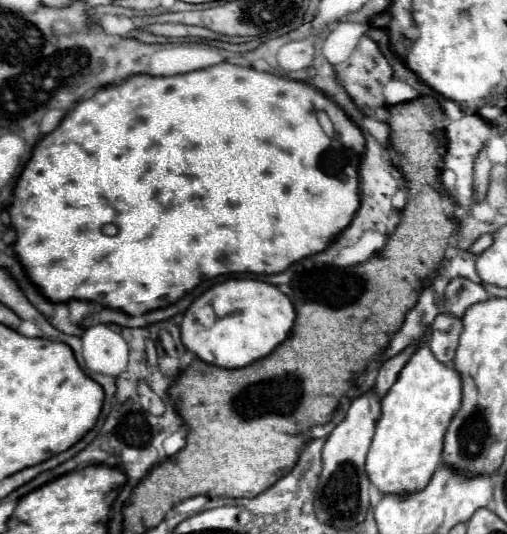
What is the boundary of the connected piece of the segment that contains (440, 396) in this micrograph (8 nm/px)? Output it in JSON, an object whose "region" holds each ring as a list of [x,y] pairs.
{"region":[[[429,331],[401,369],[397,381],[381,401],[381,417],[367,453],[367,475],[383,493],[411,493],[423,489],[443,459],[445,431],[461,407],[461,375],[437,361],[429,349]]]}

